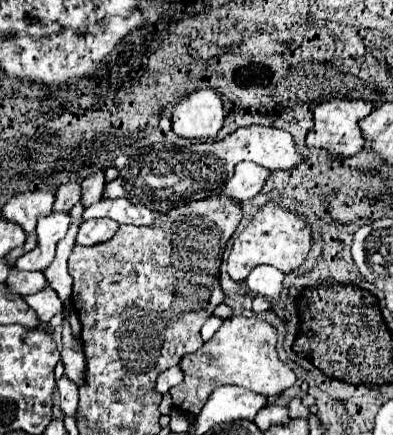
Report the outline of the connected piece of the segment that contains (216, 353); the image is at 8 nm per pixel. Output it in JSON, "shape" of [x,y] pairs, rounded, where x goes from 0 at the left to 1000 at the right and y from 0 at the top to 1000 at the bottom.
{"shape":[[[583,729],[567,738],[562,756],[542,770],[537,784],[517,789],[517,798],[496,811],[481,811],[461,825],[461,848],[471,871],[461,885],[435,894],[435,913],[445,936],[471,949],[501,954],[527,913],[557,885],[603,885],[634,899],[664,903],[674,913],[695,913],[720,903],[751,880],[751,857],[735,839],[725,839],[705,816],[705,756],[679,738],[654,729]]]}

